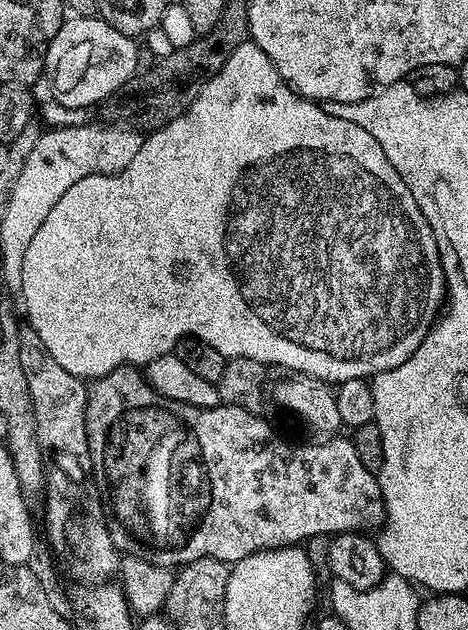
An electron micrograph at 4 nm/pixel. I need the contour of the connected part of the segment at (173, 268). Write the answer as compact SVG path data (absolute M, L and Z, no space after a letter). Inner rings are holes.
M246 42L237 47L235 54L231 54L231 58L227 58L223 70L219 70L219 74L215 74L201 87L201 93L197 95L195 102L182 116L175 118L167 126L158 128L156 132L148 133L145 136L139 154L135 154L133 161L123 171L117 173L116 176L79 178L79 182L75 182L75 186L71 186L71 190L67 190L67 194L63 194L63 198L59 198L59 202L55 202L55 206L51 206L47 218L43 218L43 226L39 226L39 230L35 230L35 238L31 238L31 242L27 242L27 254L23 254L23 286L19 296L20 299L25 299L25 312L29 315L28 327L33 328L36 334L39 334L43 340L43 345L47 346L47 350L51 352L55 362L63 366L68 374L76 376L77 379L84 382L98 380L100 376L106 376L107 373L116 368L150 364L155 358L170 355L176 349L177 341L186 338L207 342L207 346L215 346L215 350L219 350L219 354L223 354L226 358L253 359L258 364L266 366L274 364L275 367L279 368L278 370L303 372L326 382L340 382L372 378L378 372L399 366L399 362L407 362L407 358L411 358L411 354L415 354L419 342L423 342L423 338L438 319L447 300L447 289L445 287L445 271L439 258L439 246L435 242L435 234L431 230L427 218L423 218L423 210L419 210L411 190L407 190L407 182L403 182L400 180L399 174L395 174L395 166L391 166L391 162L387 162L387 154L383 154L379 142L375 142L368 127L361 122L349 122L347 118L331 116L325 112L320 103L307 100L299 93L294 92L293 87L279 74L279 70L275 70L268 51L260 48L258 44Z

